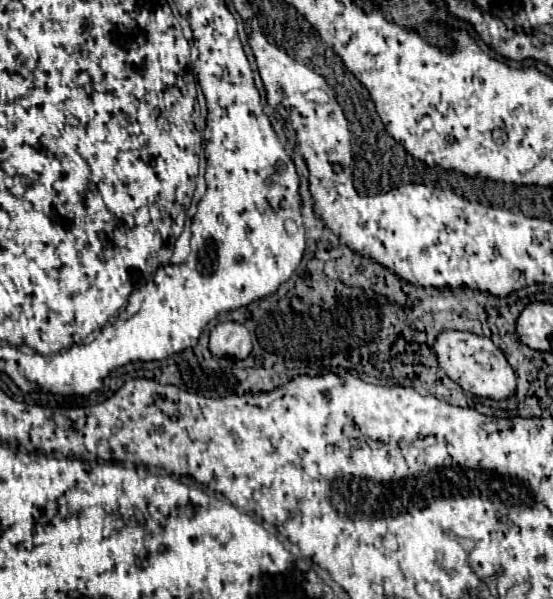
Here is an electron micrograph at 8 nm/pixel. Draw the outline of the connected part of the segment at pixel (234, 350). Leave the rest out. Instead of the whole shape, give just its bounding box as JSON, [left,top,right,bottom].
[209,321,251,359]

